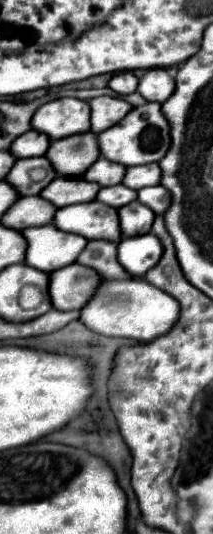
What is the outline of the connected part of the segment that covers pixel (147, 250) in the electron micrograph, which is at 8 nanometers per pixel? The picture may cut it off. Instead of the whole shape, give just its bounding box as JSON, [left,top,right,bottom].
[117,235,163,277]

